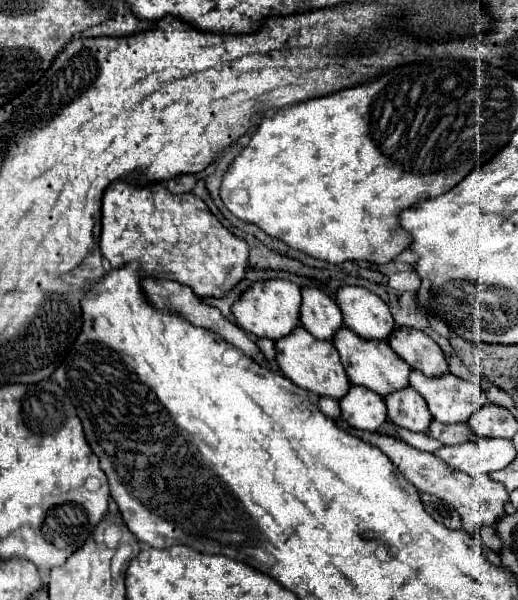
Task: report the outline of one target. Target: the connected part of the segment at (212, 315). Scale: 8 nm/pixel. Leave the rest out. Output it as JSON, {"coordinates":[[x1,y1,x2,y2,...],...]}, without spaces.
{"coordinates":[[146,277,146,279,142,279,142,289,144,289,146,297,150,299,150,303,154,303,158,309,168,307,168,309,172,309,172,311,182,313,190,323,194,323,194,325,198,325,198,327,204,327,204,329,216,331,216,333,222,335,226,341,230,341,230,343,234,343,238,349,242,349,246,355,254,357,260,365,266,365,266,361,264,361,264,357,260,355,260,351,258,351,254,339,250,339,250,337,248,337,240,327,236,327,234,323,226,321,226,319,220,315,220,311,218,311,216,307,208,307,206,303,202,303,188,287,184,287,184,285,180,285,180,283,174,283,174,281,156,281,156,279]]}

